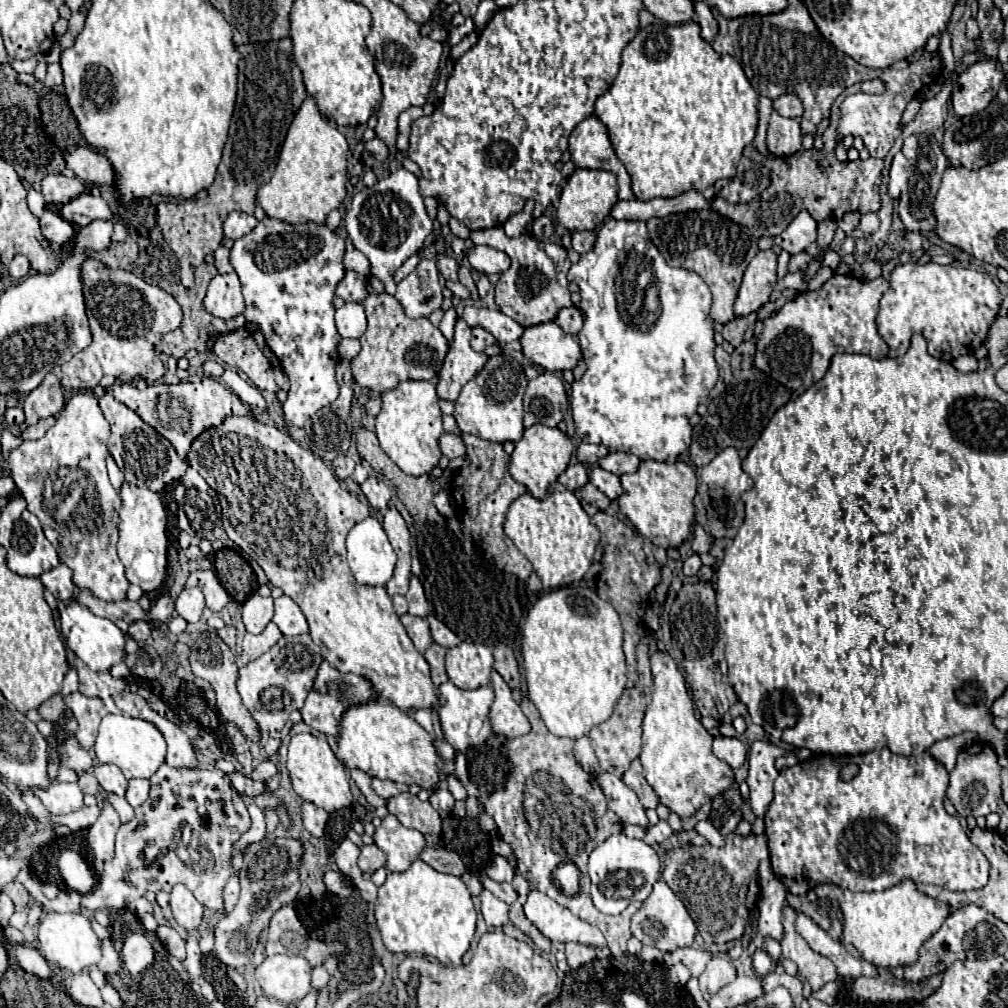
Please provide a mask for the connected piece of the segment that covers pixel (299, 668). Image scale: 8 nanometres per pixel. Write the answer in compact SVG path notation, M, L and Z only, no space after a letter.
M309 634L283 636L269 652L239 668L237 692L263 734L279 732L293 710L301 710L321 664L321 648Z

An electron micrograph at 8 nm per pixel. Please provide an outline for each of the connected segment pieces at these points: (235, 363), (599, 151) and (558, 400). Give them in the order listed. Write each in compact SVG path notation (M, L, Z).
M233 330L213 340L213 352L227 366L243 372L259 390L277 392L279 386L273 378L273 368L263 352L257 348L253 336L245 330Z
M589 116L575 126L569 136L569 152L577 168L599 168L613 172L619 182L619 200L635 200L631 178L625 166L615 156L607 136L607 128L597 116Z
M543 372L529 380L525 392L525 428L533 424L557 426L569 410L569 398L561 378L553 372Z

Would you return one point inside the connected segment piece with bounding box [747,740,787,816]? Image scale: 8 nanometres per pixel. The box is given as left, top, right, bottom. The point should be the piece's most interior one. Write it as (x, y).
(762, 772)

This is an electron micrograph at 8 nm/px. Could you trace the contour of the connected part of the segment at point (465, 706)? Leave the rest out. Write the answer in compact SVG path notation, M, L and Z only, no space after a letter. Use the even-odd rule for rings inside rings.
M445 682L439 686L439 698L443 700L439 708L439 722L445 740L459 752L467 750L469 746L481 746L491 736L489 726L489 708L493 704L493 690L491 686L475 688L475 690L461 690L453 686L453 682Z

